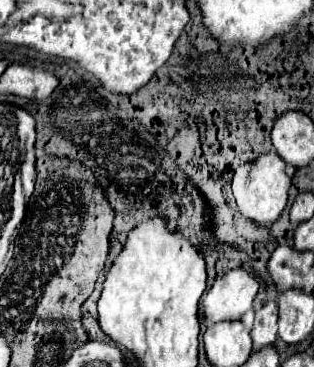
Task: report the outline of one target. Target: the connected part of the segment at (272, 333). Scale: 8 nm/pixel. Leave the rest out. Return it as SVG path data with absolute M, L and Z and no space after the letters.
M274 301L262 305L262 309L256 311L254 325L252 325L252 341L254 341L254 351L272 345L276 341L278 333L278 305Z

